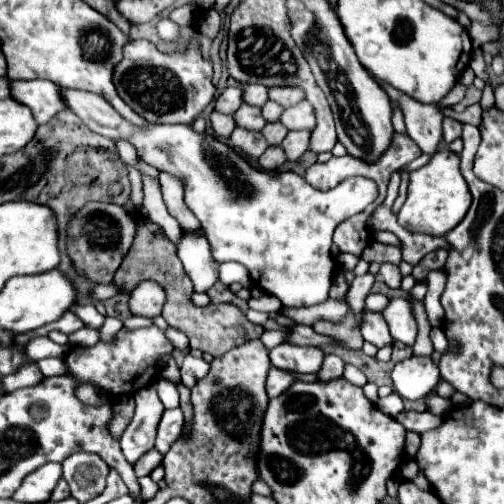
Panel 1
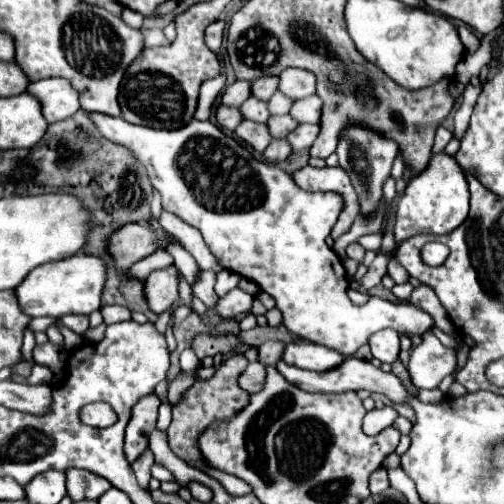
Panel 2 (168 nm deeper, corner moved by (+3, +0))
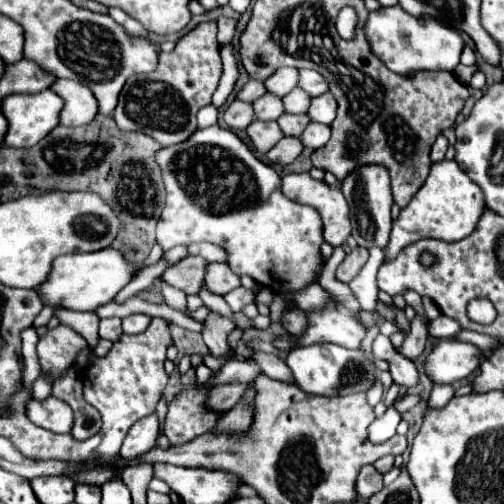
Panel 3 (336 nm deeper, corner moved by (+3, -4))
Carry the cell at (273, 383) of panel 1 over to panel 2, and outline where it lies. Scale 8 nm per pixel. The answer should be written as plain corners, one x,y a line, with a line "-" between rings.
251,362
237,378
239,388
243,388
245,392
259,392
259,388
263,388
263,376
265,376
265,366
261,366
259,362

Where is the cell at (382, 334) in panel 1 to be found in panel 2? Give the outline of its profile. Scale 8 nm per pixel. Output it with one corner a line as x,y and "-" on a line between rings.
375,332
369,340
371,352
377,360
393,364
399,358
399,334
397,332

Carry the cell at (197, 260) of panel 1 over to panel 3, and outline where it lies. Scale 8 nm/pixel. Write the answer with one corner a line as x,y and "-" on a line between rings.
209,312
209,316
205,318
203,324
203,340
209,346
213,356
225,356
229,350
227,344
227,336
231,334
231,330
235,328
235,324
231,320
223,320
217,312

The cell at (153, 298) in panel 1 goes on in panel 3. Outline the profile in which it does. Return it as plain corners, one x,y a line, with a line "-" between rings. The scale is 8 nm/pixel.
189,256
183,258
181,262
169,266
163,274
161,280
167,282
169,286
185,292
185,294
197,294
201,284
203,284
203,276
205,276
205,260
199,256

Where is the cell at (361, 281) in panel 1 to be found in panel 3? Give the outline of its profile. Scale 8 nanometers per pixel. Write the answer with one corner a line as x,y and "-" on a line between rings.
455,160
435,162
417,196
411,198
405,208
401,208
401,214
393,222
389,244
385,248
385,262
391,262
407,244
413,244
421,238
439,238
445,242
463,240
475,230
483,208
485,202
481,188
459,168

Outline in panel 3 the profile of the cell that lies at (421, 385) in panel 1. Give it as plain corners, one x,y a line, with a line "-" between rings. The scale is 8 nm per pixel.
441,340
425,358
425,374
433,384
453,384
471,376
481,364
481,352
467,342

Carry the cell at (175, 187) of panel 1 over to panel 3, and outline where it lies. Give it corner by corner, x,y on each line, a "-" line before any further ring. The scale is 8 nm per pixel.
207,262
207,280
205,280
205,284
211,292
223,296
229,290
239,286
239,276
235,276
227,264

